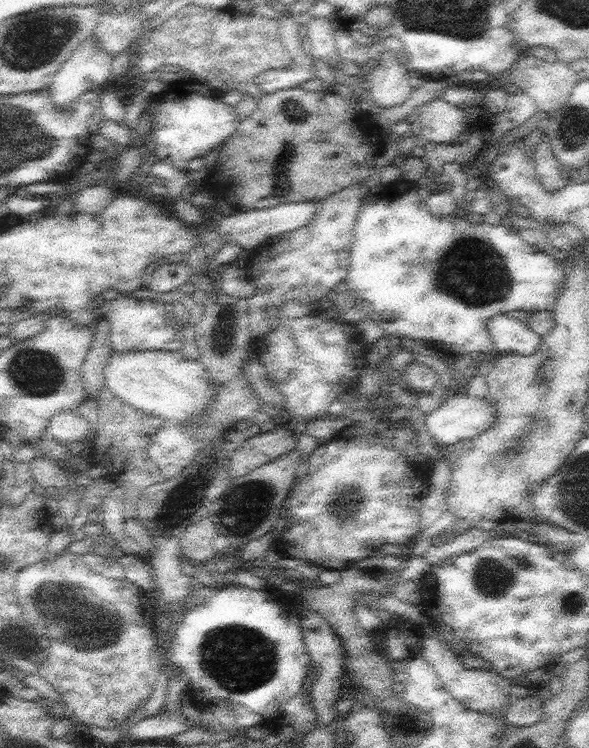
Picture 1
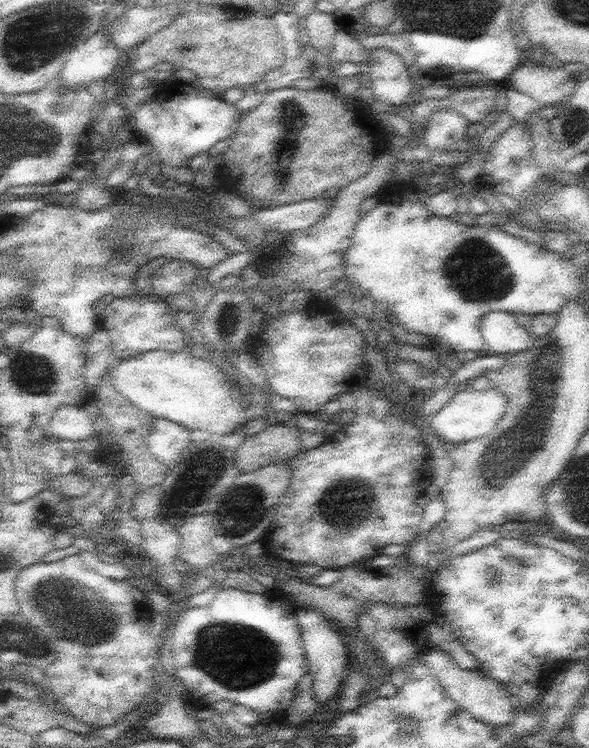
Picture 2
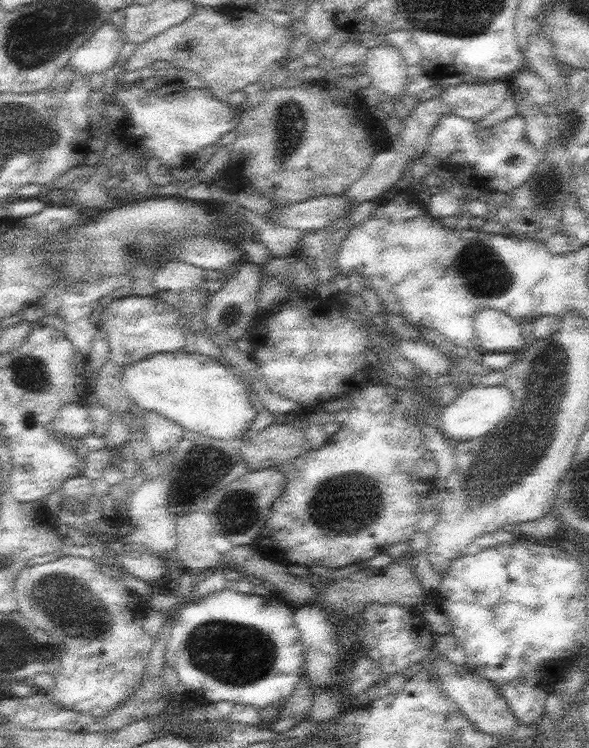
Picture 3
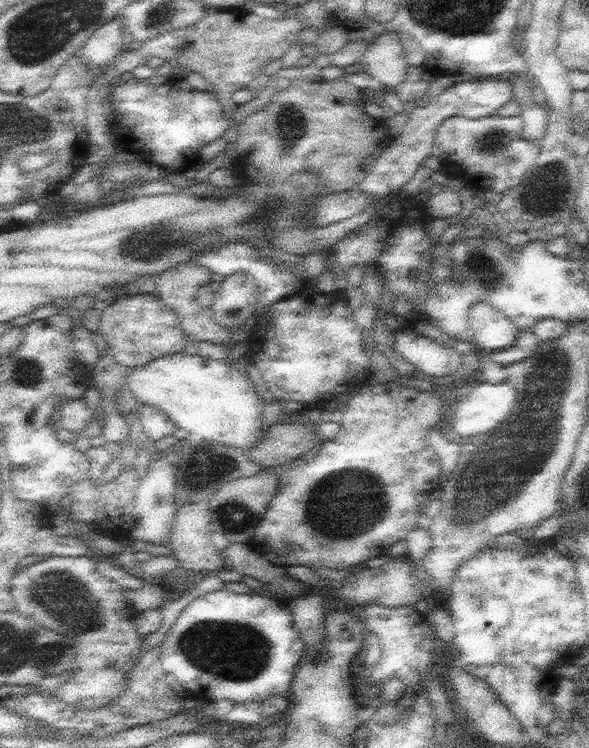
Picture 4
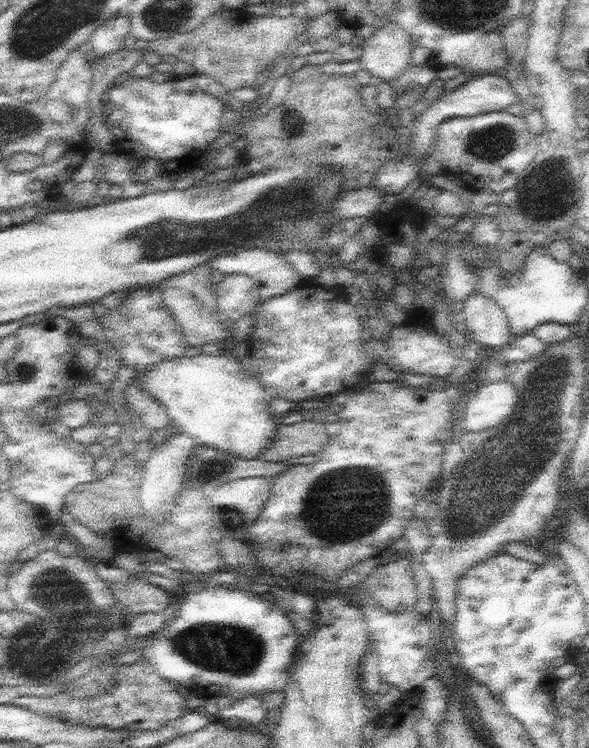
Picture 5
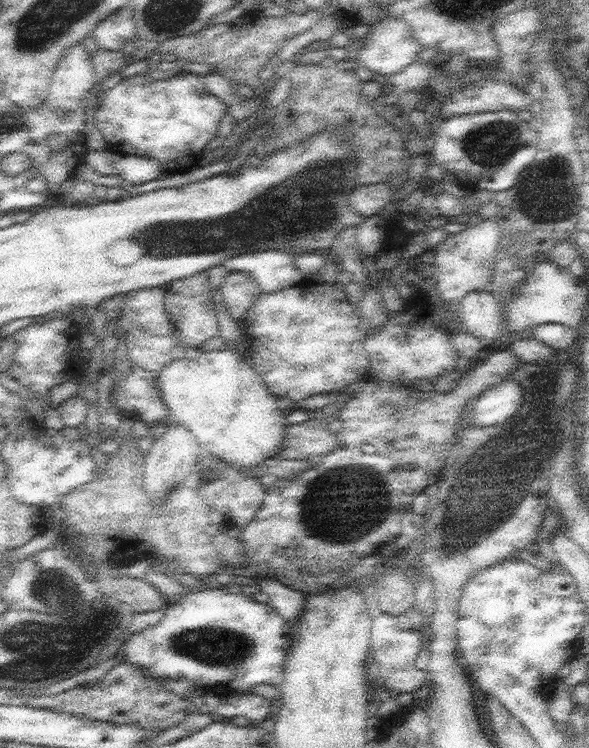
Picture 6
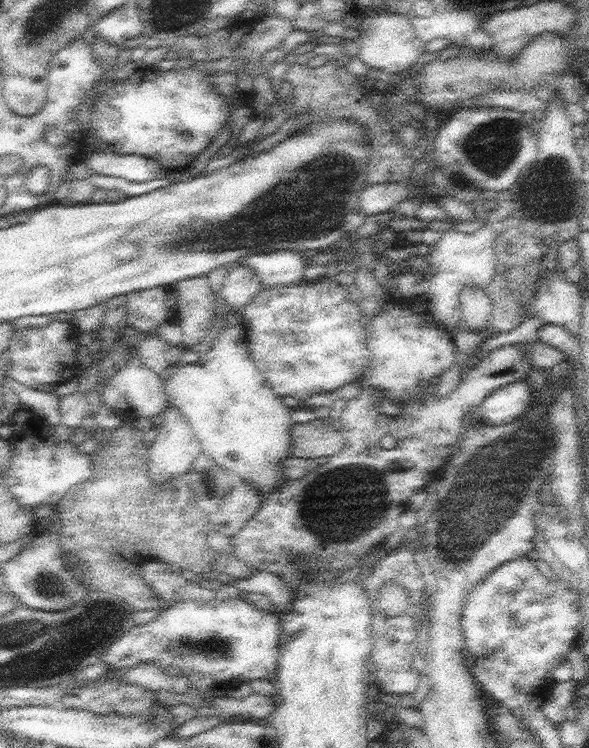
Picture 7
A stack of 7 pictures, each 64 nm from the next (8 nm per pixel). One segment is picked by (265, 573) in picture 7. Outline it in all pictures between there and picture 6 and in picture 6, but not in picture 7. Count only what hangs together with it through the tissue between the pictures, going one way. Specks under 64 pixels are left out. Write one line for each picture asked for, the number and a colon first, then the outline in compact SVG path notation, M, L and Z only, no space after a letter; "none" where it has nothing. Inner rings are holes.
6: M257 578L259 594L267 596L267 602L275 608L275 612L287 620L287 622L297 622L299 616L303 614L305 608L305 594L293 590L291 586L283 584L277 578Z

